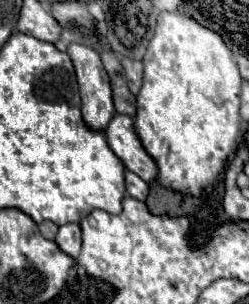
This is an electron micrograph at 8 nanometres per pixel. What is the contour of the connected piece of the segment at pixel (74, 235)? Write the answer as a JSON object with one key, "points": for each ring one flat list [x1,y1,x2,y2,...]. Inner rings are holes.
{"points":[[68,223,62,225,60,231,56,233,56,245,74,259,74,267,78,267,78,255,80,255,80,245,82,245,82,237,80,237,80,225,78,223]]}

